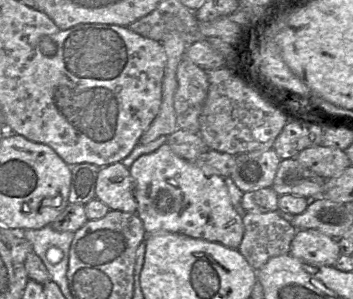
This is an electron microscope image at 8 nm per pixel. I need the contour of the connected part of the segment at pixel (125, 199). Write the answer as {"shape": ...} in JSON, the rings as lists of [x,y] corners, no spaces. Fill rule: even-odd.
{"shape":[[[122,162],[100,167],[96,180],[96,198],[110,210],[136,213],[137,201],[129,168]]]}

